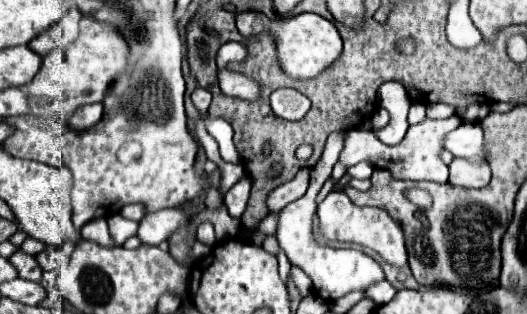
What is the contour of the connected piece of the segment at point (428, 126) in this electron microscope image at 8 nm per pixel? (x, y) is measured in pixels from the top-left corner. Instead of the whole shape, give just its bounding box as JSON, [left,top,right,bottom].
[340,116,458,182]

